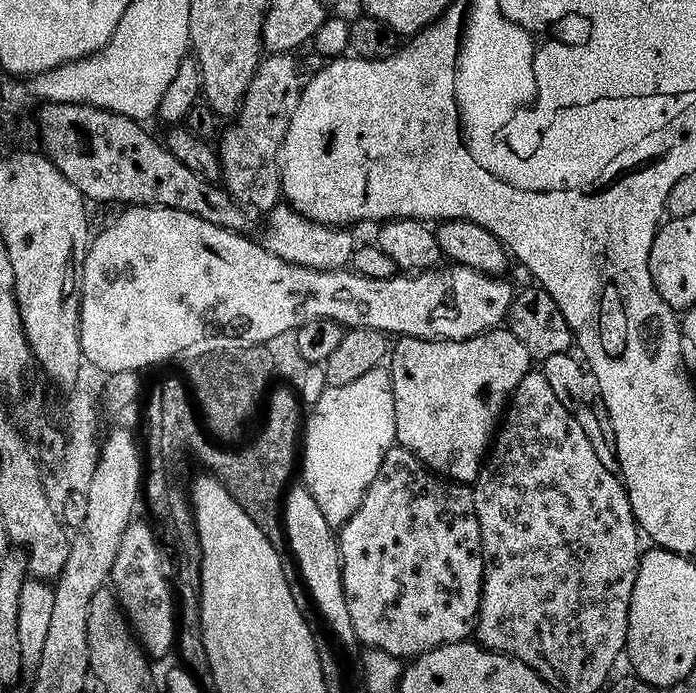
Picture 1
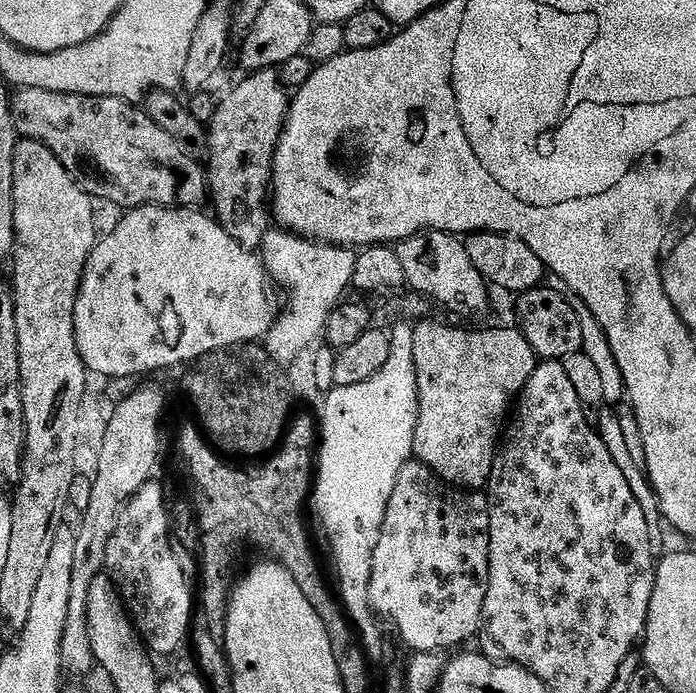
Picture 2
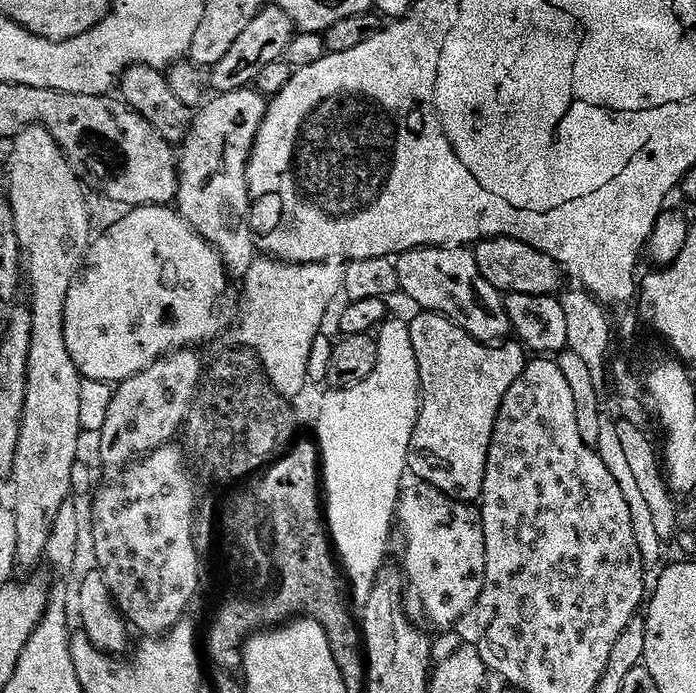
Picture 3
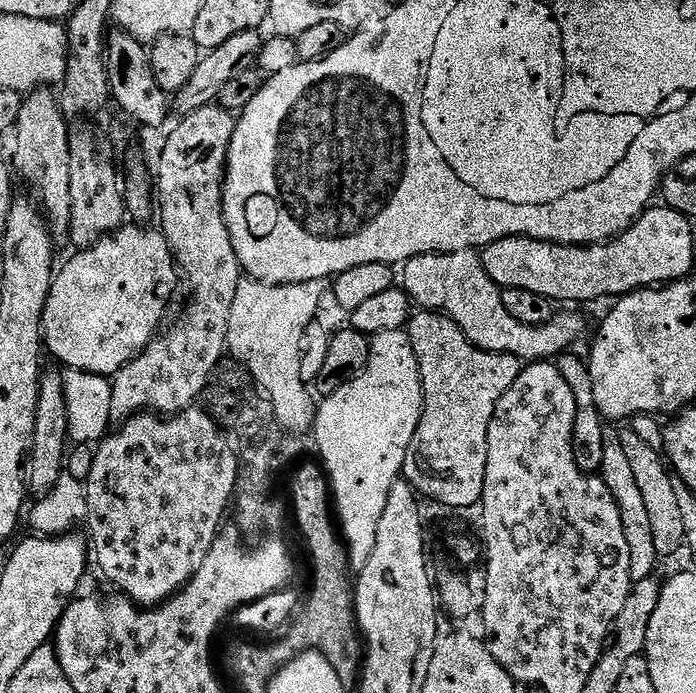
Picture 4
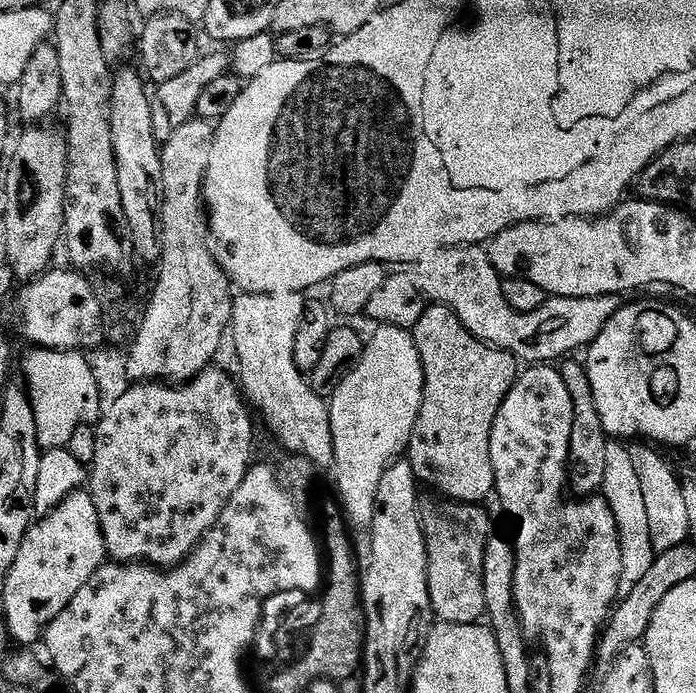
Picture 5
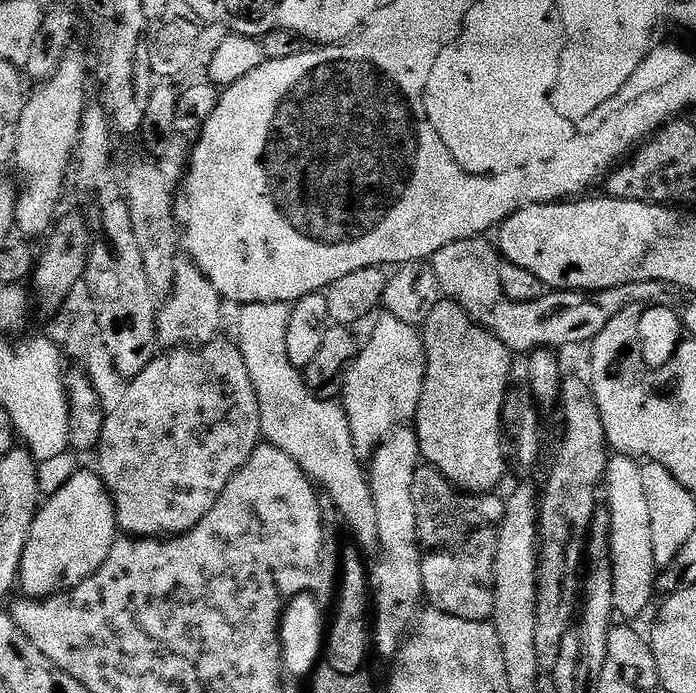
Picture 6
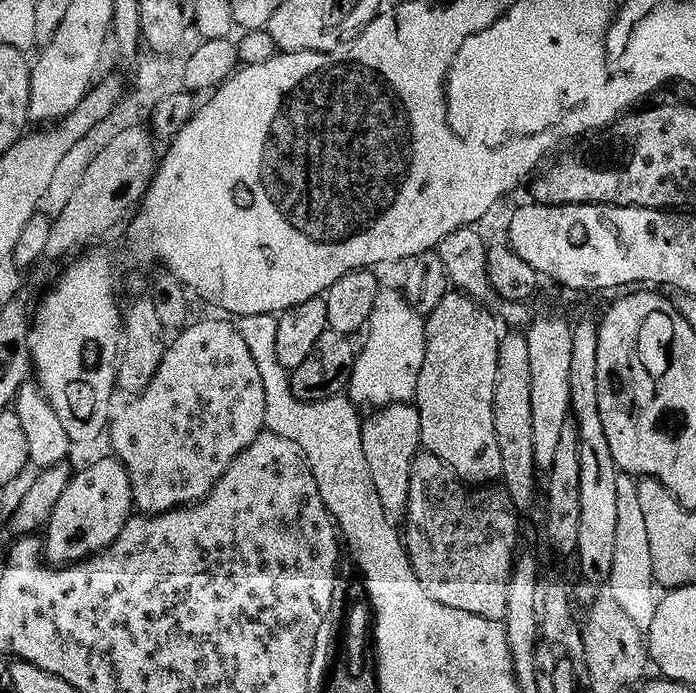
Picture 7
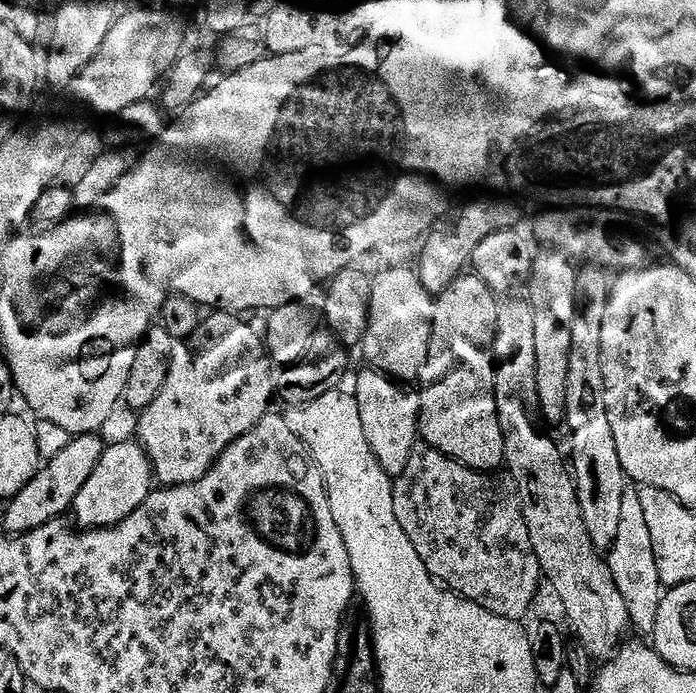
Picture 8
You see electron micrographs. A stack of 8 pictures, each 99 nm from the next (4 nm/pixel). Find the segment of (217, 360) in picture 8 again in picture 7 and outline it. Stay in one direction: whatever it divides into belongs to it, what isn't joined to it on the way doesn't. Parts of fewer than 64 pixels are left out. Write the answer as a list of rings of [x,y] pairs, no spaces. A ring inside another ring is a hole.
[[[200,320],[189,323],[188,327],[179,333],[180,336],[168,345],[168,353],[162,358],[162,366],[158,366],[158,374],[154,374],[154,382],[146,386],[146,390],[139,396],[129,399],[128,408],[124,408],[111,421],[110,436],[112,432],[112,448],[115,459],[121,460],[128,469],[128,477],[132,483],[132,498],[135,507],[141,513],[149,516],[160,516],[164,512],[172,512],[176,508],[187,508],[212,493],[216,483],[230,470],[234,458],[242,454],[260,437],[260,433],[266,428],[266,386],[262,386],[262,374],[258,374],[258,366],[254,363],[254,354],[250,354],[250,346],[246,346],[246,338],[242,338],[239,327],[235,323],[224,320]]]

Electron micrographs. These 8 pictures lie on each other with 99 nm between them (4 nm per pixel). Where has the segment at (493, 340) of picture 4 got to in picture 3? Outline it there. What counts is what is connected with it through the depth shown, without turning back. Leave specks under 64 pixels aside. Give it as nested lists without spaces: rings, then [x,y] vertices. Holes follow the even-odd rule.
[[[467,247],[415,248],[412,252],[399,253],[395,266],[400,292],[408,295],[417,304],[417,309],[442,313],[484,343],[503,341],[507,337],[504,335],[512,332],[504,296],[486,282],[482,270],[478,270],[475,255]]]

